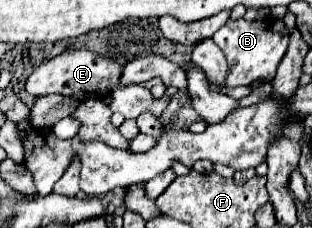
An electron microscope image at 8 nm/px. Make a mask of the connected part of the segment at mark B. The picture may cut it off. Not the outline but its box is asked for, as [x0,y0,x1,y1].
[212,19,290,87]

